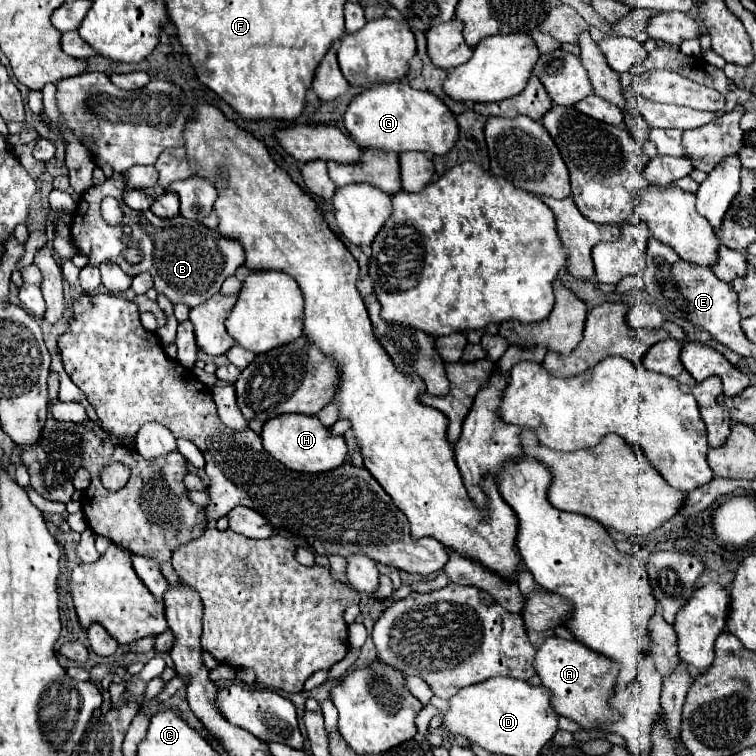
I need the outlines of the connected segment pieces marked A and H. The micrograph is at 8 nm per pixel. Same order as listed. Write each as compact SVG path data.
M547 637L533 659L533 667L541 677L541 685L551 693L551 707L563 715L573 719L585 729L597 729L603 719L609 715L607 699L613 693L615 679L619 675L619 665L611 663L611 659L583 647L579 641L569 641L561 637Z
M283 415L283 419L271 419L271 423L263 425L261 437L265 451L273 459L279 459L287 469L301 473L325 473L337 469L347 457L347 445L343 437L333 437L329 429L325 429L319 419L311 415Z

